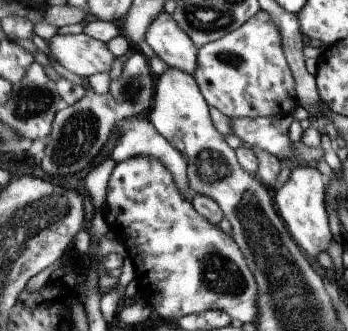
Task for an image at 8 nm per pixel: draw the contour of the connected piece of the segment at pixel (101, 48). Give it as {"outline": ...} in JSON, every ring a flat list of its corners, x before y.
{"outline":[[55,34,49,44,55,60,83,79,98,73,109,74,116,56,108,44,89,34]]}

